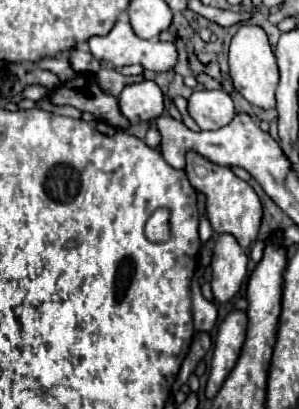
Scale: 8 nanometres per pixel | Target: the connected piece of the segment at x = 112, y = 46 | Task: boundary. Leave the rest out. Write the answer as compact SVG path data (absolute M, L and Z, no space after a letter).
M117 21L113 25L113 29L103 35L103 37L93 37L89 39L89 47L91 47L91 55L99 61L107 61L111 63L113 67L125 67L125 65L143 65L143 69L153 69L153 71L169 71L175 67L177 63L177 47L173 43L163 43L159 39L139 39L135 33L133 33L133 27L129 23L123 23L123 21Z

